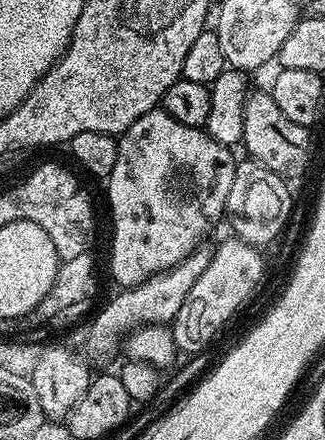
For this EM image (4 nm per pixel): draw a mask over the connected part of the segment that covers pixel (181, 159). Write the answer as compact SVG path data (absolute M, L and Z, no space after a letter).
M161 107L140 115L140 119L136 119L136 123L132 123L132 127L128 127L117 138L117 143L116 167L112 167L109 178L105 182L106 197L110 200L110 217L114 220L114 242L110 245L110 273L119 281L119 286L129 287L147 281L152 275L163 273L174 265L179 265L185 257L205 242L202 240L205 239L206 232L217 223L218 216L221 218L225 214L228 191L232 188L234 178L236 157L230 154L233 152L227 146L212 140L202 129L193 129L184 123L176 123L176 119L172 119L172 115L165 113Z

